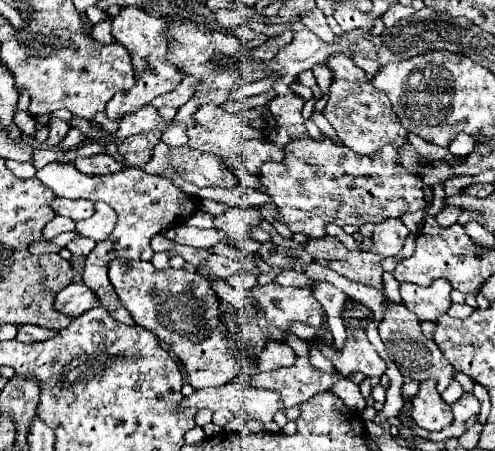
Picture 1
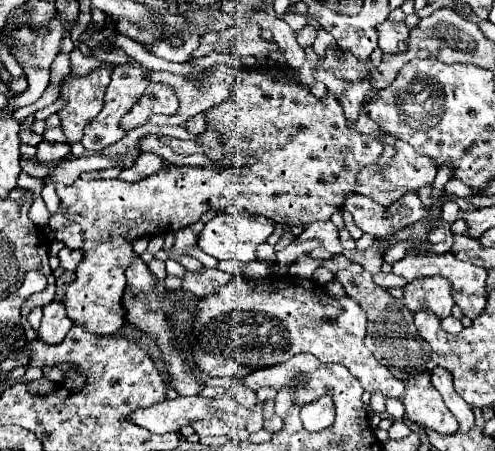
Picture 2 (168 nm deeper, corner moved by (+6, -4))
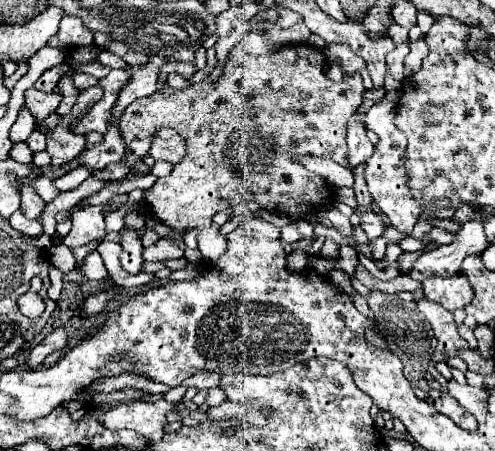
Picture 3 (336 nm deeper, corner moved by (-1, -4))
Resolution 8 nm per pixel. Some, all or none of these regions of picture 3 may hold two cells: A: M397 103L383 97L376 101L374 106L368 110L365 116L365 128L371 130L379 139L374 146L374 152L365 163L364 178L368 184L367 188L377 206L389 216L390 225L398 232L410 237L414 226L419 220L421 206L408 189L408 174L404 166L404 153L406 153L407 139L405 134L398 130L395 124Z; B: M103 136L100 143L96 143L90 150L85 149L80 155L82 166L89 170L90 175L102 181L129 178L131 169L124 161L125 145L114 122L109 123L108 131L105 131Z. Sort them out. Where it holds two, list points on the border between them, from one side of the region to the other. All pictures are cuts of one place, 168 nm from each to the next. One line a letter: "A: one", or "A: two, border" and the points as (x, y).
A: one
B: two, border (123, 160), (106, 165), (102, 169), (97, 170), (93, 175)

